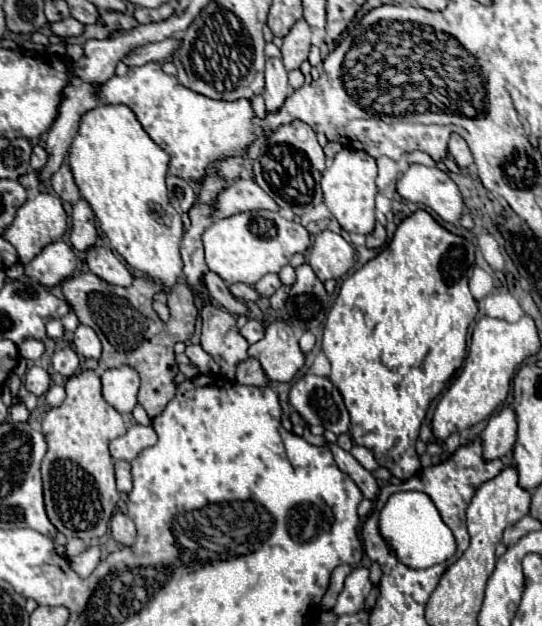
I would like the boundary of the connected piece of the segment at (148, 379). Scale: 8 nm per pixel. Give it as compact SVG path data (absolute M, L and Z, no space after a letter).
M81 273L77 277L69 277L67 281L63 281L61 289L67 303L79 317L79 321L91 327L103 343L99 371L113 369L119 365L133 367L141 377L139 403L143 405L143 409L151 419L161 415L163 407L175 397L177 389L173 377L179 373L179 367L175 363L173 345L177 341L191 339L199 315L191 289L185 283L177 283L169 291L169 309L171 309L169 321L161 321L151 307L153 295L161 291L161 285L149 279L135 279L131 287L117 287L105 283L93 273Z

